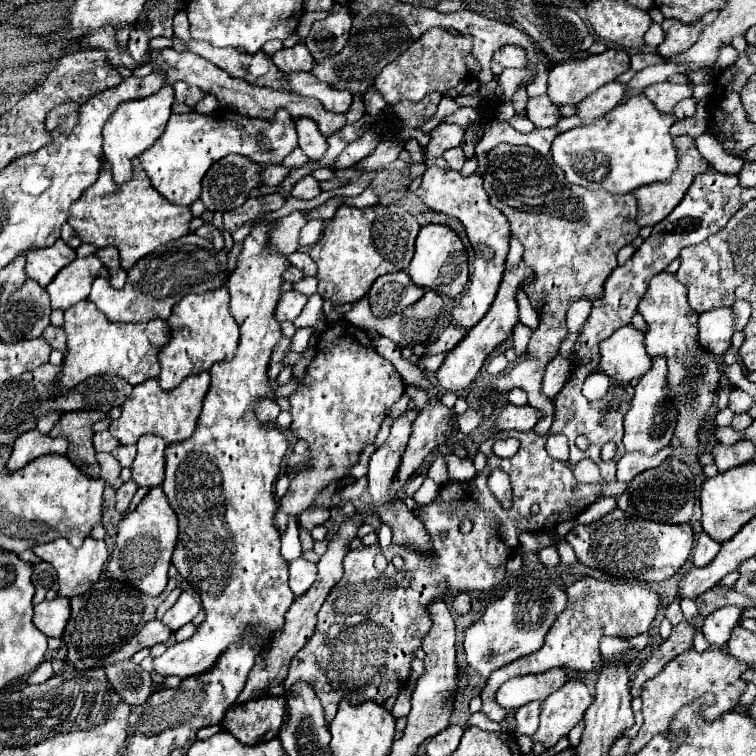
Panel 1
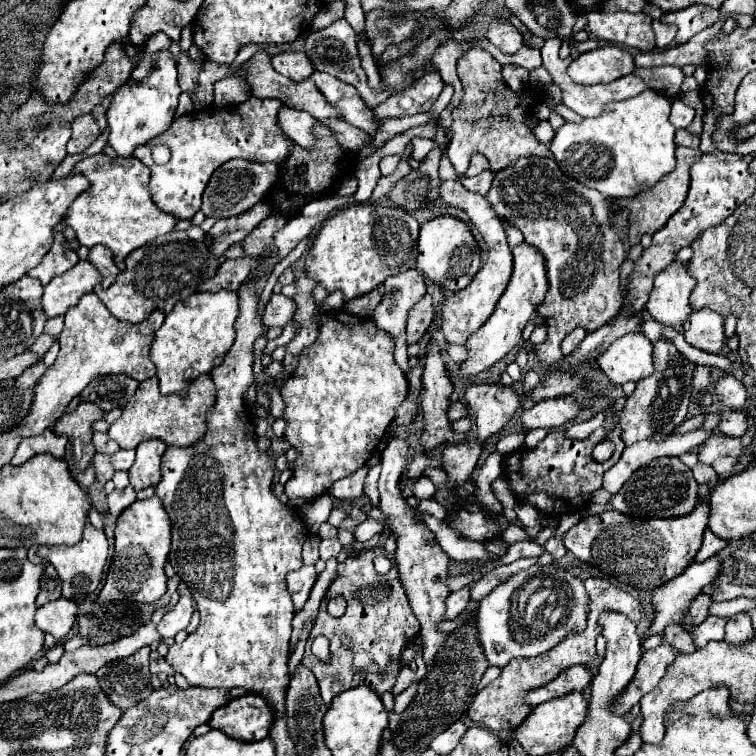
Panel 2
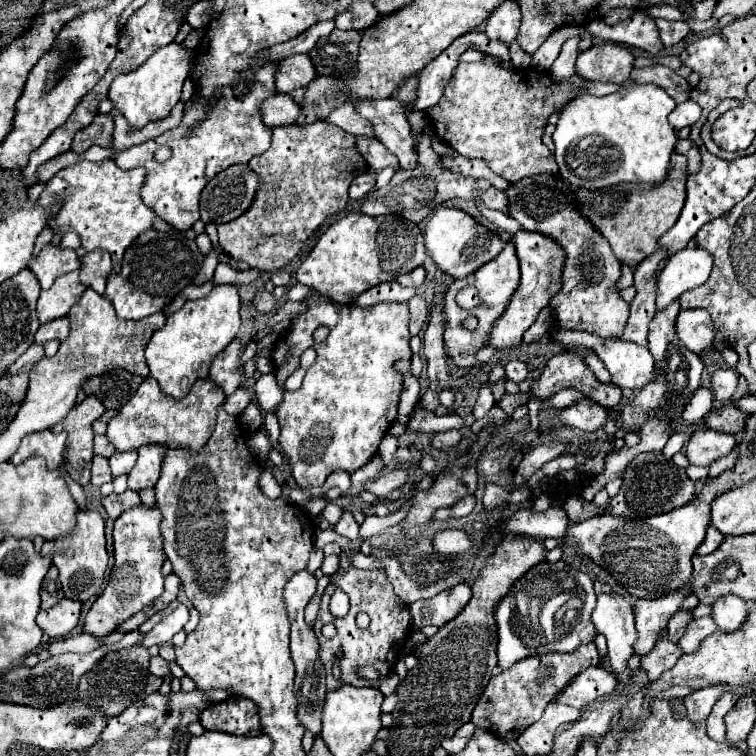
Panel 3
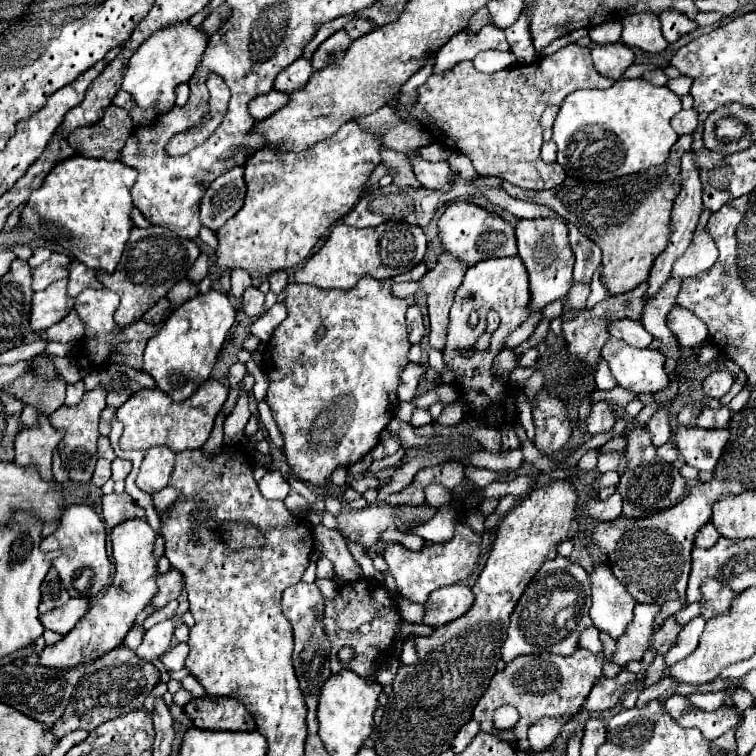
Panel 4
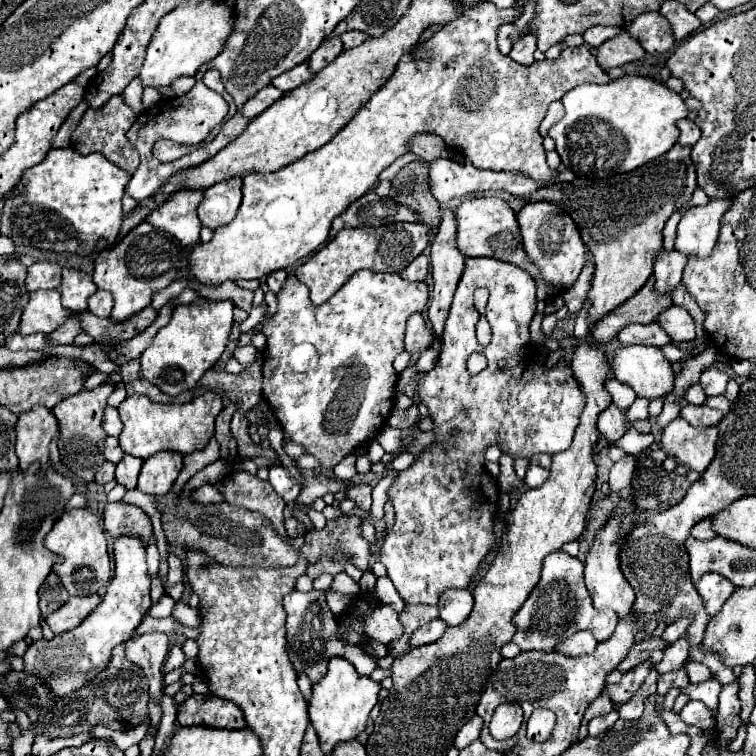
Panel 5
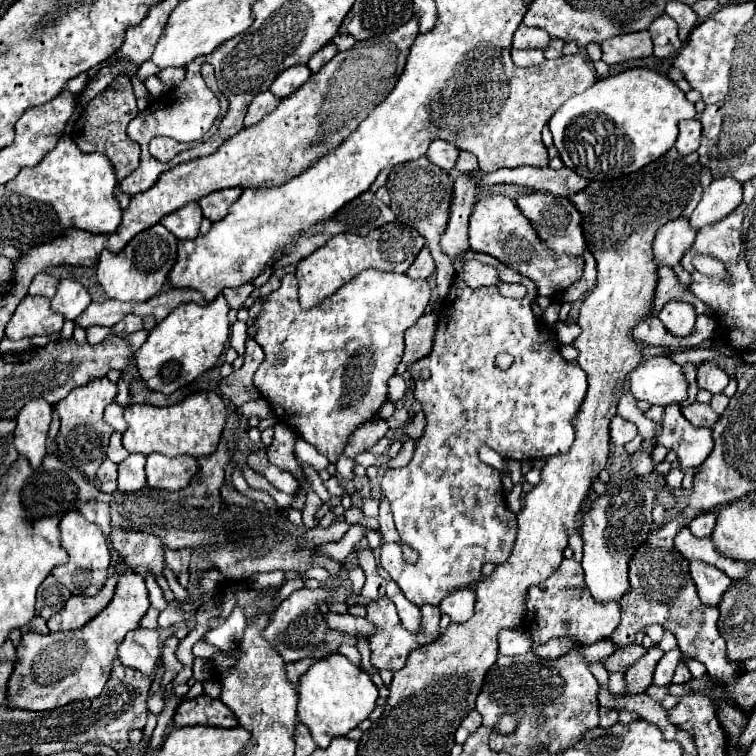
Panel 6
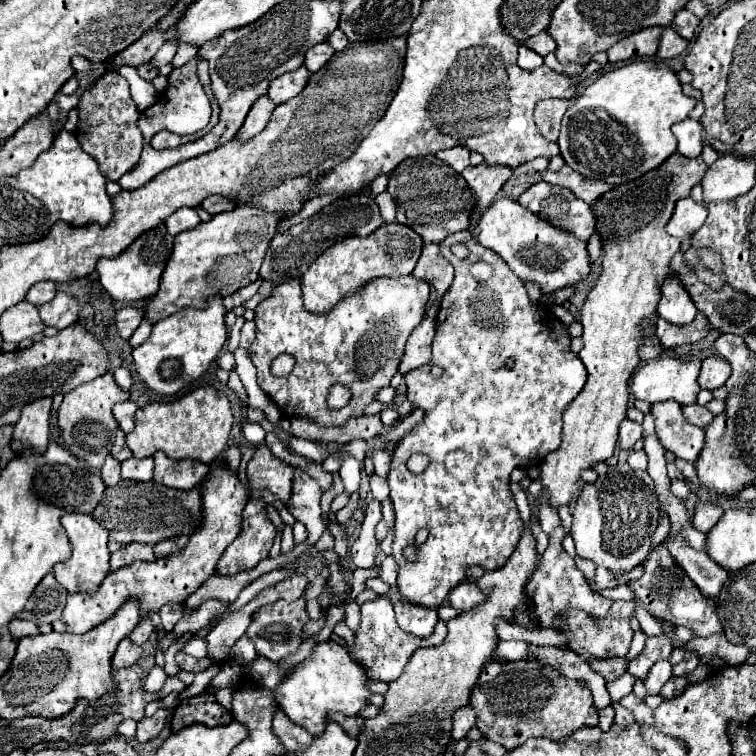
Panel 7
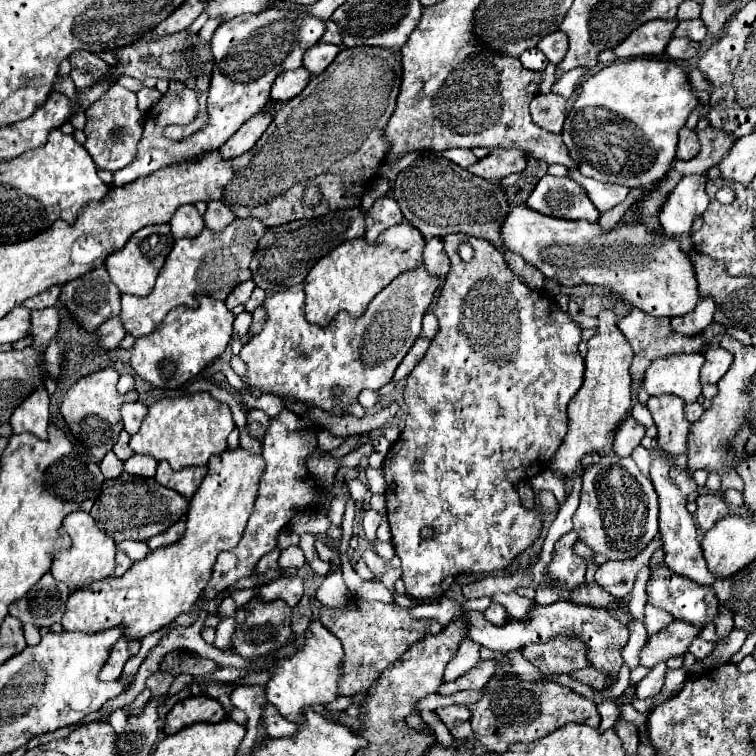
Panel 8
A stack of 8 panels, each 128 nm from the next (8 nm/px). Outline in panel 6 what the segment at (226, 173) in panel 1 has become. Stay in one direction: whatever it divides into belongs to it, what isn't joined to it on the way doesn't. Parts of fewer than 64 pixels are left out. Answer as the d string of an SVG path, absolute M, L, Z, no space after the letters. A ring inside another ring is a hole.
M224 188L218 192L212 192L208 196L204 196L198 204L202 208L204 218L208 218L210 222L218 222L228 214L230 204L234 204L242 194L242 188Z

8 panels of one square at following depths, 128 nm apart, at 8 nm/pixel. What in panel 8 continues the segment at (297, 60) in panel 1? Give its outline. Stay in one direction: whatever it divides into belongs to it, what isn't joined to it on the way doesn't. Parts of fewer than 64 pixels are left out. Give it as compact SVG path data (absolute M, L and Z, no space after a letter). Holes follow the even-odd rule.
M298 68L296 72L282 72L272 84L270 98L274 102L288 102L290 98L294 98L304 90L308 80L310 80L310 72L306 68Z

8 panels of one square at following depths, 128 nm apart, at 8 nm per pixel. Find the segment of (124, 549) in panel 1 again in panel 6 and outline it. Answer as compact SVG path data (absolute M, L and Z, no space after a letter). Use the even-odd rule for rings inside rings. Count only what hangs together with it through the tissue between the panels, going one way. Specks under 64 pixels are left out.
M122 560L116 562L116 572L120 574L120 578L114 598L80 630L62 630L54 634L50 632L46 636L26 632L22 636L22 642L16 648L18 662L8 680L10 706L22 710L52 710L74 700L100 696L112 670L112 660L116 658L118 646L130 630L136 630L140 626L142 616L150 608L144 578L130 566L122 564Z

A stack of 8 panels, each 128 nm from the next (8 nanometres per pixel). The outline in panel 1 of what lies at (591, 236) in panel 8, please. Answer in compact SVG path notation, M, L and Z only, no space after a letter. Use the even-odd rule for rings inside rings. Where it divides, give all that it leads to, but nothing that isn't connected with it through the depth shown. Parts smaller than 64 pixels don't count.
M426 224L420 228L420 234L416 238L416 252L408 268L404 272L410 276L410 280L424 288L424 290L434 290L442 296L456 298L462 294L466 282L468 282L468 254L464 250L464 244L460 238L448 228L440 224ZM712 308L700 314L700 344L712 354L724 354L730 348L732 334L736 332L736 314L732 308Z

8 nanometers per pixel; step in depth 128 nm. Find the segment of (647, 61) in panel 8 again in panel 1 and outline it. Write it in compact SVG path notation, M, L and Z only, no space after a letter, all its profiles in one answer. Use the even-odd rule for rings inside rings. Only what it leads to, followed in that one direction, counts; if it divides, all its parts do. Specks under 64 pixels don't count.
M608 48L604 54L590 56L586 60L574 60L568 64L556 64L548 74L548 98L554 106L576 106L600 86L612 82L616 76L630 68L630 56L622 48ZM634 96L592 124L582 124L556 136L550 152L570 184L626 194L640 186L668 180L678 168L678 154L670 136L674 120L674 116L658 112L646 96Z

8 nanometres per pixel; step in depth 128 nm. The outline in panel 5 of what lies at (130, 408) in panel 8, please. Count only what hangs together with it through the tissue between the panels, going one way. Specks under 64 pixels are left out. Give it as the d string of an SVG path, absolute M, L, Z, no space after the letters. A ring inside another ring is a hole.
M106 406L106 412L104 412L104 422L102 422L102 428L108 436L118 436L122 432L122 422L118 418L118 410L112 408L112 406Z

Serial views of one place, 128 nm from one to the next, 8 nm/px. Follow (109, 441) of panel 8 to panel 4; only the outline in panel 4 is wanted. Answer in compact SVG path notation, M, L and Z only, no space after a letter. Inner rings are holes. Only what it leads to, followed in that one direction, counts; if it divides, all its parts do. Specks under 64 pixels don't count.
M96 388L96 390L86 392L84 398L80 400L80 404L60 406L56 412L52 412L48 416L48 420L54 428L62 428L66 432L62 442L58 444L58 450L62 456L62 464L64 464L70 480L74 480L74 482L90 482L90 478L94 474L94 466L98 460L96 440L100 436L98 434L98 418L104 408L106 408L106 396L104 396L104 392L100 392L100 388Z

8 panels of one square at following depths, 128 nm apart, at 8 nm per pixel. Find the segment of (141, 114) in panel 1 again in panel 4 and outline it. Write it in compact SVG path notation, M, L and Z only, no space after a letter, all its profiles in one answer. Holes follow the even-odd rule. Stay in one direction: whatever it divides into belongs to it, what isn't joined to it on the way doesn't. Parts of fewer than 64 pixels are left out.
M176 24L176 28L164 28L164 32L156 32L156 36L152 36L148 44L142 44L140 50L136 50L130 58L122 76L122 90L128 92L134 104L142 110L152 108L156 114L170 112L176 100L176 86L192 78L206 44L208 36L190 24Z

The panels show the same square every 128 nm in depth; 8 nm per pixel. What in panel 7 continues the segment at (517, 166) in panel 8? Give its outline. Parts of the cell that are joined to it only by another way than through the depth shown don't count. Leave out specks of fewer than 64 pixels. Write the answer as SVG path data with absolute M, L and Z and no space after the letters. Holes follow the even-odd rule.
M480 164L480 166L468 166L462 172L462 178L466 180L472 196L474 196L474 208L470 214L470 232L474 232L480 212L484 212L484 208L488 208L488 204L492 204L496 192L502 188L502 184L512 176L510 168L504 166L492 166L488 168L488 164Z

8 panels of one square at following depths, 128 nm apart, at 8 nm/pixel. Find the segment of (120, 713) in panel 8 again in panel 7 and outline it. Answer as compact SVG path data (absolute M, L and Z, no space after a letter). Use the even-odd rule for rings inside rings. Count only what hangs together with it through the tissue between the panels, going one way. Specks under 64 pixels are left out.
M132 719L124 720L118 725L117 732L127 739L135 739L136 724Z

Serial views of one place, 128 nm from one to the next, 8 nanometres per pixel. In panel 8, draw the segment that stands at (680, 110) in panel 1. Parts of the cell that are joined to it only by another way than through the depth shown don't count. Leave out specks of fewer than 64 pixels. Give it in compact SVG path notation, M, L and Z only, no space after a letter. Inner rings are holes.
M682 128L680 130L680 140L678 140L678 154L676 158L678 160L690 160L694 158L696 154L700 152L700 140L698 140L698 134L690 128Z

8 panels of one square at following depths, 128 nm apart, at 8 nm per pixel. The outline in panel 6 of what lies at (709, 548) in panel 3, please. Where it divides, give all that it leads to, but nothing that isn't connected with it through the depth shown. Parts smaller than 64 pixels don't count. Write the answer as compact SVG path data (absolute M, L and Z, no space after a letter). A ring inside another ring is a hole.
M706 512L706 514L700 514L698 518L694 518L688 524L688 528L696 538L706 538L706 536L710 536L710 532L714 528L714 522L716 522L716 514L714 512Z

